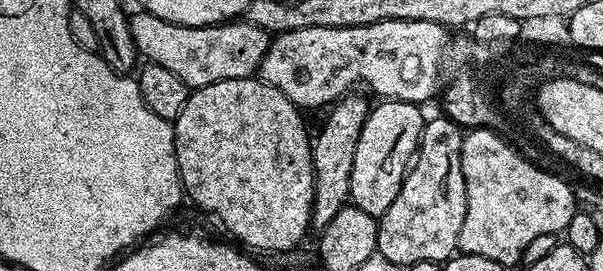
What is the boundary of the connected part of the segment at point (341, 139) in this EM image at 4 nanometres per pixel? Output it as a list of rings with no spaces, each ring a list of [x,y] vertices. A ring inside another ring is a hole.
[[[349,93],[337,99],[331,104],[328,116],[324,119],[324,124],[320,127],[320,132],[315,132],[312,144],[312,221],[311,226],[322,229],[330,225],[330,221],[338,214],[338,209],[342,209],[349,202],[350,193],[350,173],[354,169],[354,153],[358,150],[358,137],[362,137],[362,125],[366,125],[366,117],[370,110],[370,103],[367,103],[362,96],[357,93]]]

